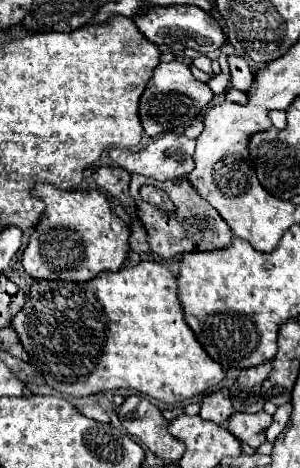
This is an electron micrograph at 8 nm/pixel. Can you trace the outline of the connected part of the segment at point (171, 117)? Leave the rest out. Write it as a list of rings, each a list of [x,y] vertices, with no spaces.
[[[180,61],[160,63],[154,69],[152,79],[148,79],[148,87],[144,89],[144,93],[140,97],[138,115],[140,115],[144,133],[148,137],[156,137],[156,135],[162,135],[162,133],[168,133],[168,131],[176,129],[178,125],[194,121],[204,111],[204,107],[210,103],[212,97],[214,95],[208,89],[208,85],[196,81],[194,75],[190,73],[188,65],[184,65]]]

